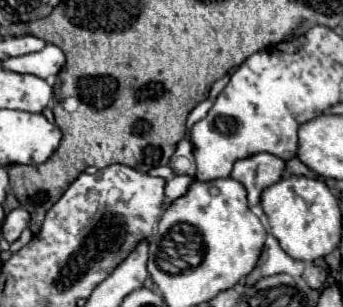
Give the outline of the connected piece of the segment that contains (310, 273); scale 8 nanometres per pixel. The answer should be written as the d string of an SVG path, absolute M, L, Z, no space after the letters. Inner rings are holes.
M307 264L303 270L303 278L313 290L323 290L323 286L327 282L327 270L317 264Z

